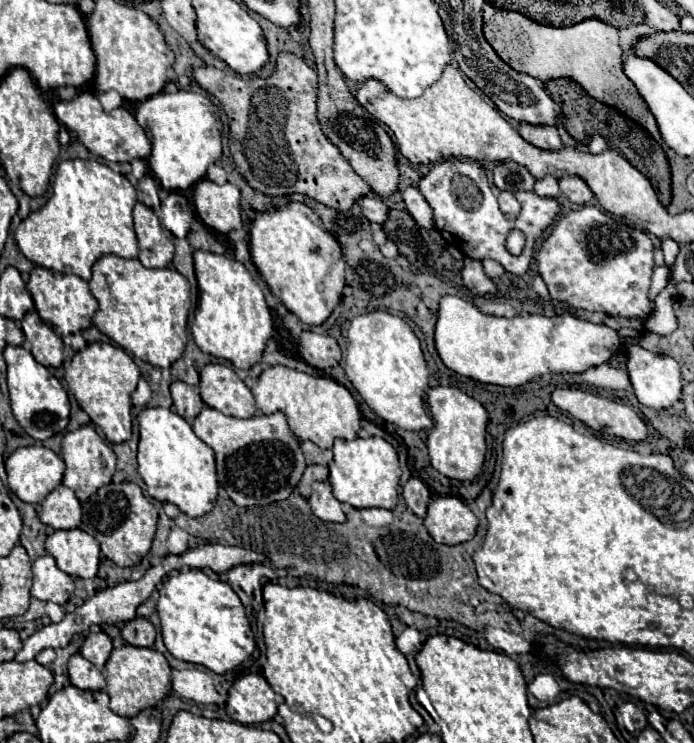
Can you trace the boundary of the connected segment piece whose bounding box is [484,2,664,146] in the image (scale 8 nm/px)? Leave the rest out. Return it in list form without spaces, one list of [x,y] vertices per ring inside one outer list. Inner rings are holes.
[[[488,2],[484,6],[484,36],[496,54],[514,70],[542,82],[554,78],[576,80],[592,98],[618,108],[640,126],[644,126],[652,138],[664,146],[652,112],[648,110],[632,80],[622,70],[622,50],[618,44],[618,30],[614,26],[608,26],[600,20],[582,20],[574,26],[554,28],[538,24],[520,12],[496,8]]]

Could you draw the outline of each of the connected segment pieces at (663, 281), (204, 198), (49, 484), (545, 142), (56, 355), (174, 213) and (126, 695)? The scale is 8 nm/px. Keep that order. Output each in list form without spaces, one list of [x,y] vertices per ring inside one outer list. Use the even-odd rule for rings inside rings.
[[[656,266],[654,268],[654,276],[652,276],[652,288],[650,288],[650,298],[656,298],[656,294],[660,290],[664,290],[664,286],[668,284],[668,266]]]
[[[200,180],[194,190],[194,206],[202,222],[222,234],[242,228],[240,190],[230,182],[220,186]]]
[[[42,444],[16,448],[6,460],[6,474],[14,496],[28,504],[40,504],[62,482],[64,462]]]
[[[522,122],[520,128],[518,128],[520,136],[542,148],[542,150],[560,150],[562,148],[562,142],[560,142],[560,134],[558,134],[558,128],[556,126],[544,126],[544,124],[528,124],[528,122]]]
[[[28,312],[20,320],[20,326],[26,334],[26,340],[30,342],[30,352],[36,356],[36,360],[44,366],[60,366],[63,362],[63,341],[60,336],[40,320],[36,312]]]
[[[168,192],[162,198],[162,214],[160,214],[160,222],[162,226],[166,226],[176,238],[186,238],[190,226],[194,220],[194,208],[190,206],[190,202],[176,192]]]
[[[124,644],[122,648],[114,648],[108,662],[102,668],[102,676],[108,682],[108,696],[110,696],[110,708],[124,716],[134,718],[140,710],[148,706],[156,706],[160,700],[166,698],[170,692],[170,666],[164,658],[164,654],[152,650],[152,648],[136,648],[130,644]]]

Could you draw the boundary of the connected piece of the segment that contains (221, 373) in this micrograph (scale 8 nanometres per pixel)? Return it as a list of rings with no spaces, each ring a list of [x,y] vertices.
[[[206,364],[200,370],[200,398],[226,416],[252,418],[256,416],[256,402],[250,388],[238,374],[224,364]]]

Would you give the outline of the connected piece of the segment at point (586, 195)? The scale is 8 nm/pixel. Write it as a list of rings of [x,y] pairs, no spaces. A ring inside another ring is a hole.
[[[562,176],[558,180],[560,190],[574,202],[574,204],[590,204],[594,200],[592,190],[580,176]]]

